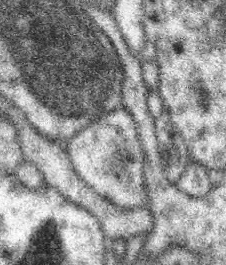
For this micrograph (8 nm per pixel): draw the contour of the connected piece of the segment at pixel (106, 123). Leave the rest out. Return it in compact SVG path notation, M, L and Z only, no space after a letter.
M123 107L102 115L66 142L66 153L79 179L115 208L136 210L150 209L150 195L144 184L145 150L138 141L138 127L134 117Z

